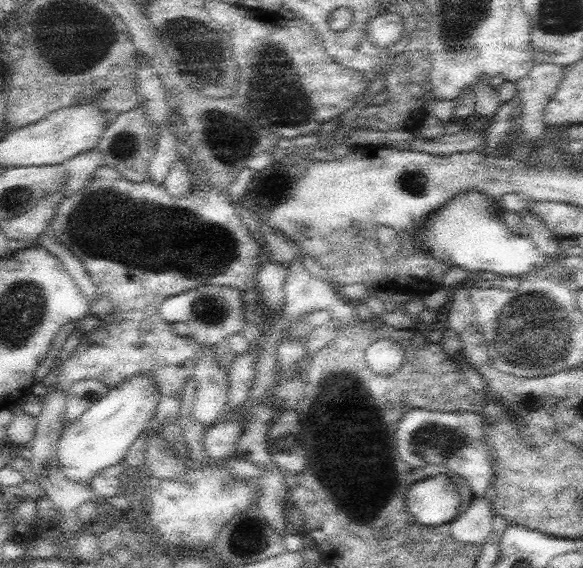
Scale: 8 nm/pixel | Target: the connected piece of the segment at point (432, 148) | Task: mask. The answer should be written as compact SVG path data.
M464 130L455 134L445 134L435 139L413 138L410 141L410 149L433 155L451 155L466 151L482 152L485 148L485 132L486 130L477 132Z

